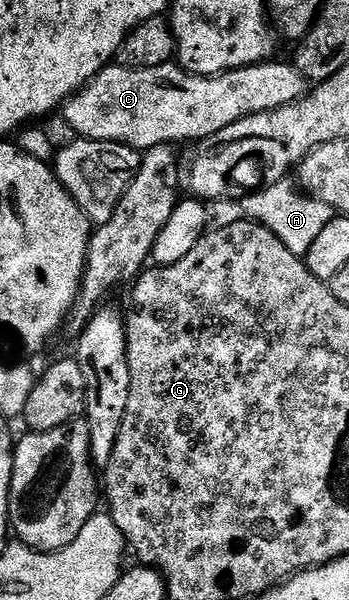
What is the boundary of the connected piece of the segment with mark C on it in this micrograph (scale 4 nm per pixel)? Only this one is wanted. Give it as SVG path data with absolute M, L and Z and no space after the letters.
M177 63L151 68L123 68L111 66L105 68L98 77L91 80L71 96L60 109L60 116L66 119L68 127L84 140L103 140L127 144L129 148L147 150L161 144L179 146L185 140L201 142L212 134L224 130L224 126L232 126L232 122L255 116L261 112L271 112L301 100L308 92L308 81L300 69L293 63L253 64L242 68L239 72L226 72L223 76L197 76L185 72Z

